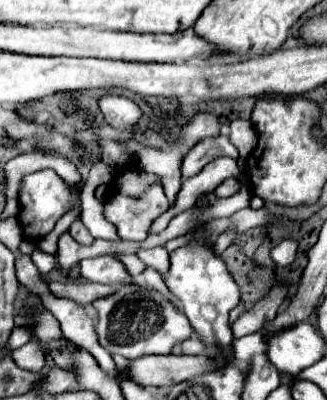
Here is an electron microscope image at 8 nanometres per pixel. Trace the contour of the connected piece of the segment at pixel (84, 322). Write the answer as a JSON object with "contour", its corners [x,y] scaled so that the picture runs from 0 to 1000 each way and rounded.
{"contour":[[[159,738],[159,758],[128,758],[128,768],[135,773],[153,773],[171,788],[171,798],[190,813],[196,838],[220,858],[232,858],[232,863],[257,868],[269,883],[281,883],[287,898],[300,903],[300,913],[330,938],[343,938],[343,943],[361,938],[361,923],[355,923],[343,893],[294,858],[287,808],[281,808],[281,793],[275,793],[275,783],[269,783],[263,768],[239,763],[220,748],[177,748],[165,738]]]}

